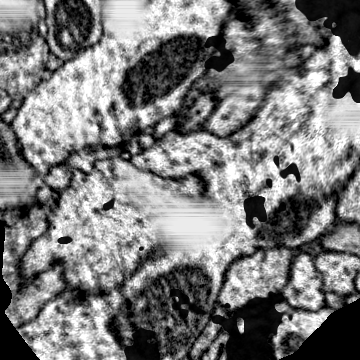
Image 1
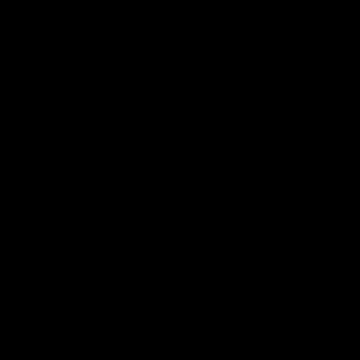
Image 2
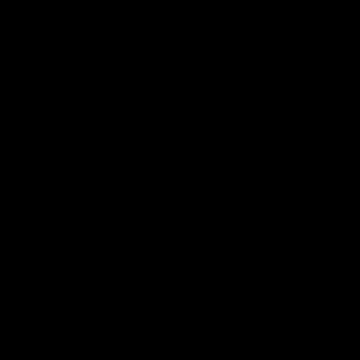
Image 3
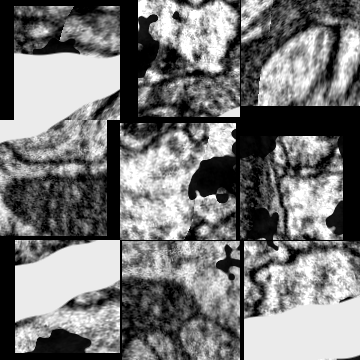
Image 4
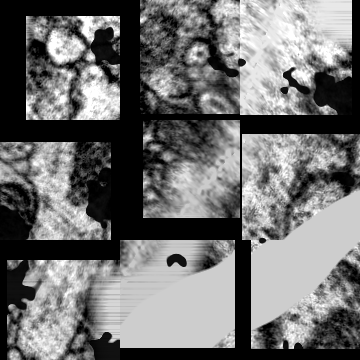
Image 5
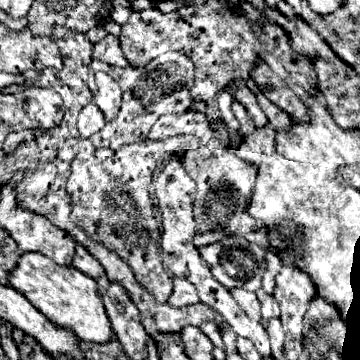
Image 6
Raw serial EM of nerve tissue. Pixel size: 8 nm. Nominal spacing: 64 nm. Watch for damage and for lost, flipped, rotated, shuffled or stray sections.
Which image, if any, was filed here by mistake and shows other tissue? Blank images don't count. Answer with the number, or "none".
6

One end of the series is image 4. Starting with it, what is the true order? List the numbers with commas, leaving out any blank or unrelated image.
4, 1, 5

